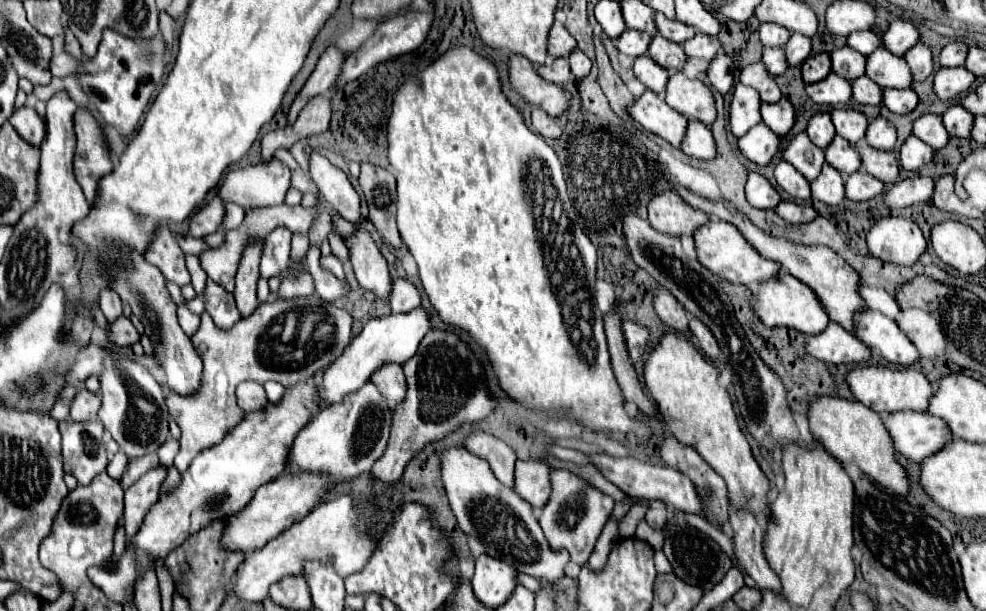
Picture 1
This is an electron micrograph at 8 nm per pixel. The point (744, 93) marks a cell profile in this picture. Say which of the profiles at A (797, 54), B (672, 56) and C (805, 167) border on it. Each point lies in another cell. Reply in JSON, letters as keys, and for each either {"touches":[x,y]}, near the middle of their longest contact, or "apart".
{"A":"apart","B":"apart","C":"apart"}

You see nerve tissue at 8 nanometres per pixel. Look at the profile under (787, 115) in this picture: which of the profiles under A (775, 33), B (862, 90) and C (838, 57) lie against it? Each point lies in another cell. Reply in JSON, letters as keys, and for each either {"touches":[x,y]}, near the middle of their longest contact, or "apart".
{"A":"apart","B":"apart","C":"apart"}

